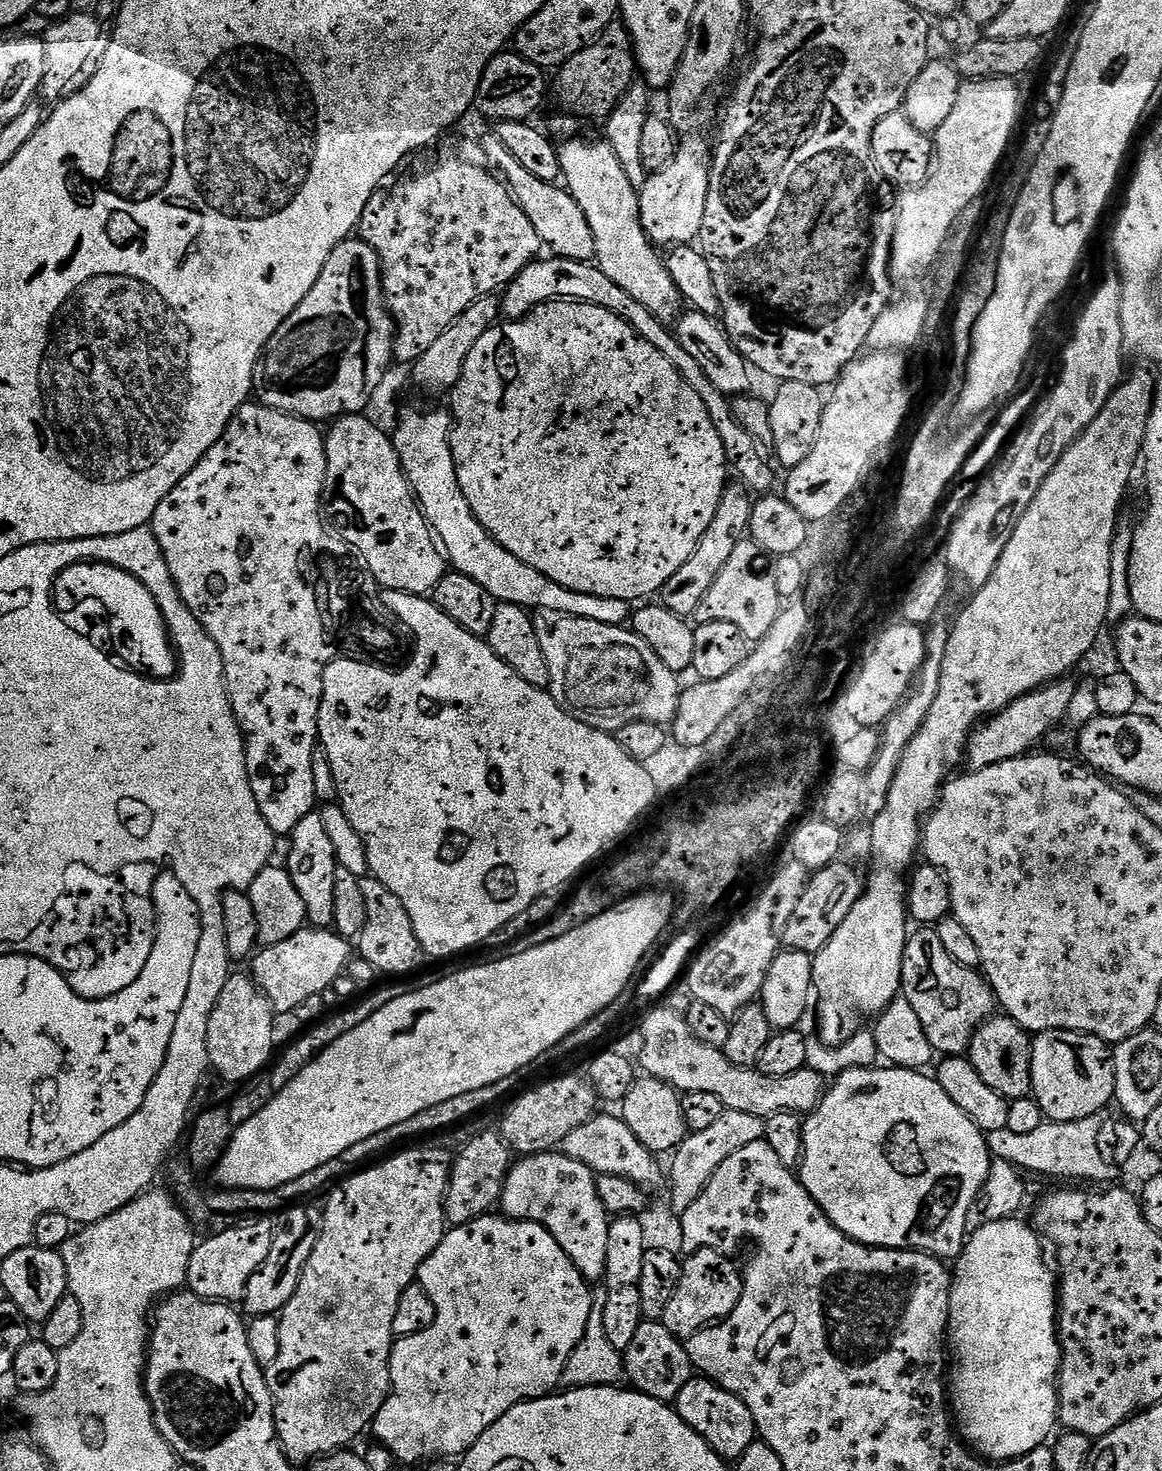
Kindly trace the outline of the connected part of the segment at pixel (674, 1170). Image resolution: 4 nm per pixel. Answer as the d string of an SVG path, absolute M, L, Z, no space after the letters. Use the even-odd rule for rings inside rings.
M725 1109L722 1117L718 1118L709 1129L689 1133L683 1143L673 1151L670 1158L672 1162L670 1166L668 1165L668 1187L670 1186L668 1205L671 1210L678 1215L685 1213L726 1158L750 1142L763 1139L763 1136L764 1120L761 1117L728 1109Z

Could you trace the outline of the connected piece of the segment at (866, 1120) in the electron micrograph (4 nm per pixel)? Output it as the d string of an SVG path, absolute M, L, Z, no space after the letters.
M873 1066L869 1068L848 1069L831 1081L830 1087L820 1098L814 1111L807 1113L804 1126L804 1155L800 1157L798 1175L806 1186L810 1198L818 1202L818 1206L830 1218L832 1225L842 1234L869 1248L898 1248L910 1252L928 1252L931 1256L945 1262L955 1261L966 1243L966 1214L970 1214L970 1206L974 1206L974 1198L978 1198L978 1190L986 1182L986 1174L990 1174L993 1155L988 1151L985 1133L981 1132L954 1102L946 1095L946 1090L938 1086L938 1082L920 1070L898 1068L895 1066Z

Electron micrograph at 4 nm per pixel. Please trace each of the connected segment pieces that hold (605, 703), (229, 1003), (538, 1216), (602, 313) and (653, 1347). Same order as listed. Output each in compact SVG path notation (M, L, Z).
M539 610L532 616L532 621L534 622L534 630L538 634L538 642L542 646L542 655L546 657L547 691L551 692L554 702L558 702L558 706L562 706L562 710L566 710L571 716L578 718L578 722L586 722L586 726L605 730L615 730L630 722L654 722L665 726L671 725L678 710L682 684L676 681L679 680L677 673L666 667L662 662L662 658L658 658L654 654L654 650L650 650L650 646L646 646L646 642L642 642L642 638L638 638L635 632L618 624L603 624L602 622L594 622L570 614L558 614L554 610Z
M229 975L226 986L222 986L218 1006L210 1014L210 1030L206 1030L211 1071L217 1072L222 1079L229 1080L235 1086L263 1073L274 1056L272 1043L276 1040L275 1018L271 1002L251 975Z
M559 1150L520 1156L508 1170L498 1205L499 1211L510 1220L532 1220L542 1224L589 1282L603 1281L606 1242L610 1242L610 1214L598 1198L596 1177L596 1173L582 1166L582 1162Z
M551 300L548 304L539 304L533 312L526 314L521 320L500 322L488 328L486 334L482 334L482 338L478 338L478 342L474 342L474 350L470 350L470 354L466 358L466 366L462 370L460 381L456 383L456 387L450 393L450 399L452 399L450 415L454 421L452 429L454 466L458 474L458 486L462 486L462 494L466 498L466 502L470 502L473 518L486 529L488 535L494 537L506 550L510 550L510 554L514 554L514 558L526 562L526 566L534 566L534 570L546 574L546 578L558 582L558 586L566 586L566 590L574 590L578 594L594 594L598 598L618 598L629 602L655 597L660 589L666 586L666 582L670 582L670 578L674 578L674 574L678 574L678 569L681 566L686 566L690 554L694 554L698 542L702 542L702 534L706 534L706 530L710 530L710 522L714 522L718 502L724 497L726 491L724 483L727 482L728 476L730 477L730 469L726 450L722 450L722 438L718 438L718 430L714 430L714 422L710 422L710 414L706 414L706 406L702 402L702 398L698 398L698 394L694 394L694 390L690 390L690 386L682 378L682 374L678 374L678 370L674 370L674 366L670 366L670 361L662 358L662 354L658 354L658 350L654 350L654 346L650 346L650 342L637 336L636 331L629 324L622 322L622 318L618 318L618 314L610 314L610 310L602 310L602 306L582 304L578 300Z
M644 1320L638 1326L630 1346L622 1354L624 1358L624 1374L627 1383L637 1392L645 1392L650 1398L665 1402L675 1401L677 1394L686 1386L686 1382L693 1379L694 1369L688 1357L687 1347L682 1343L681 1337L670 1334L666 1326L658 1320Z

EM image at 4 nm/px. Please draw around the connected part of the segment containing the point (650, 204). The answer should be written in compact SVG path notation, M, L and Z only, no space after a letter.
M688 136L676 145L674 162L662 170L651 173L644 183L639 185L640 194L640 221L648 239L653 245L673 246L686 244L691 245L699 237L702 230L702 218L706 214L706 194L710 186L710 170L712 169L713 149L700 136Z

